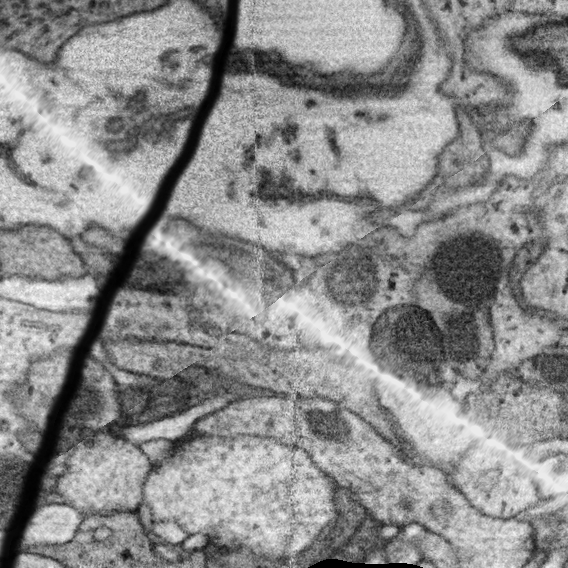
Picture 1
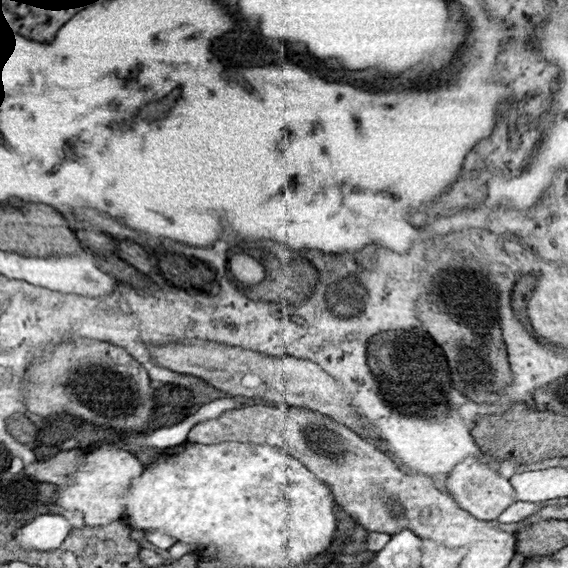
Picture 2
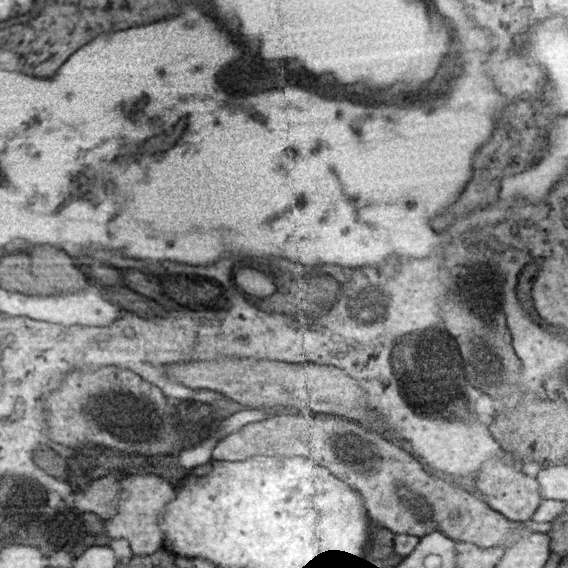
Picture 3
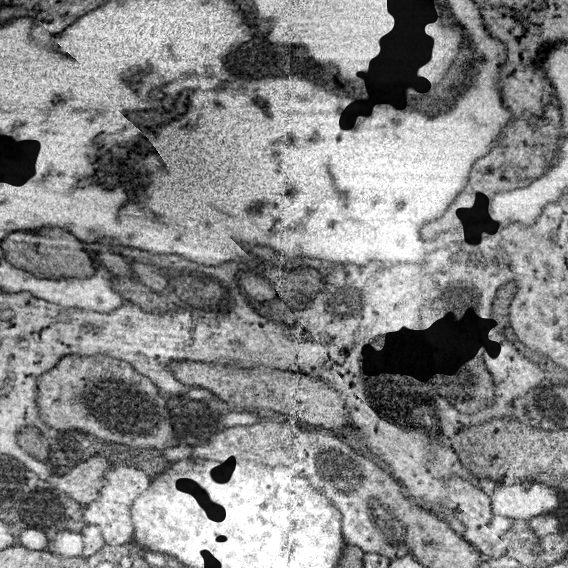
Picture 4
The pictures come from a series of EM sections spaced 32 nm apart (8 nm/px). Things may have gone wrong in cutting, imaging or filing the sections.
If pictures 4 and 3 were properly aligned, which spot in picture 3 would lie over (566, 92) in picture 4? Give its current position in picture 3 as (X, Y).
(561, 71)

